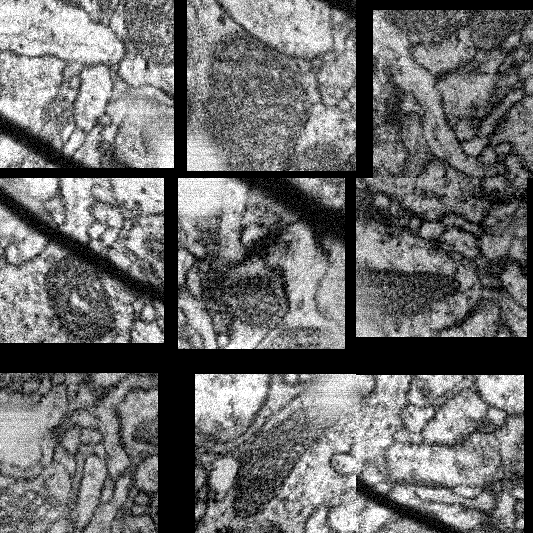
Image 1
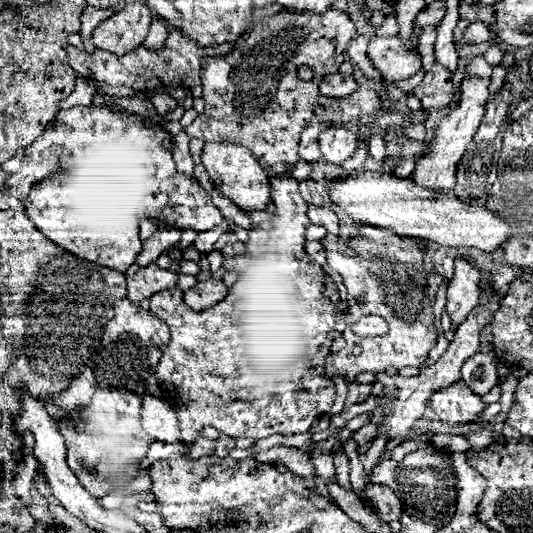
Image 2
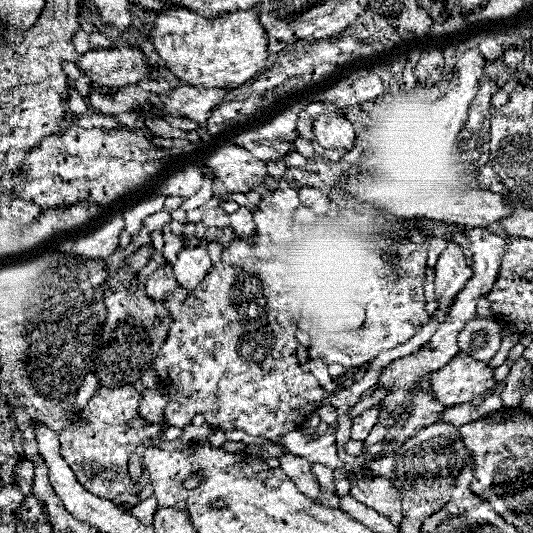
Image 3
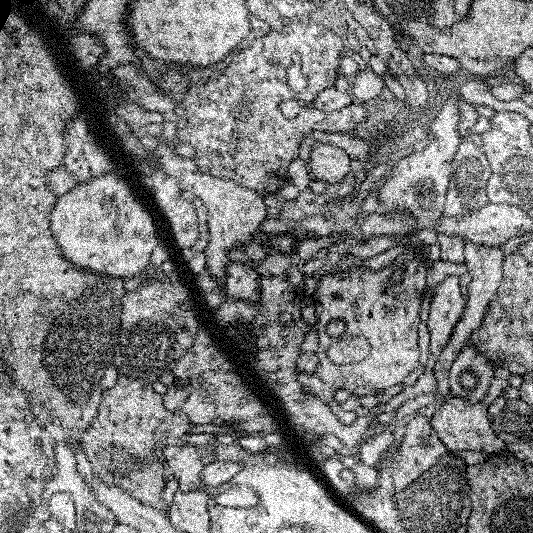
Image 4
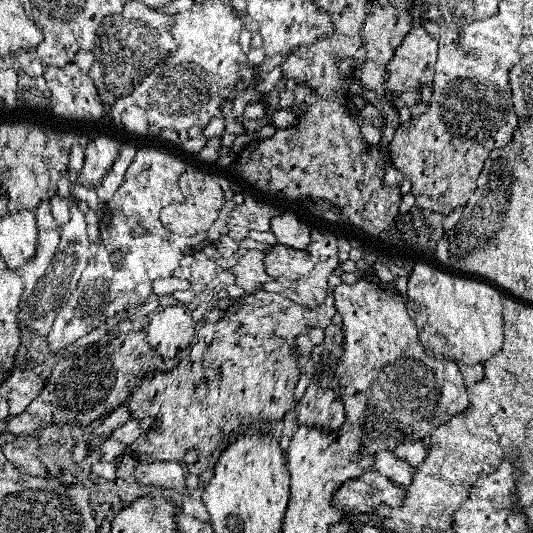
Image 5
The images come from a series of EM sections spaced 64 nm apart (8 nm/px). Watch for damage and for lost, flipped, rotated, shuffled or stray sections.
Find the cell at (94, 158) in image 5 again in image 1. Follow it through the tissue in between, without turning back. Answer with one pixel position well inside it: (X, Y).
(95, 83)

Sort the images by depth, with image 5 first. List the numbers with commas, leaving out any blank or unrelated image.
5, 4, 3, 2, 1

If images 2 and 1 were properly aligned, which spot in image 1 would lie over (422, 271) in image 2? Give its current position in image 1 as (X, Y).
(45, 94)

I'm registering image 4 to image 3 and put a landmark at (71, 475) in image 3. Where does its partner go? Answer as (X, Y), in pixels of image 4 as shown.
(95, 466)

